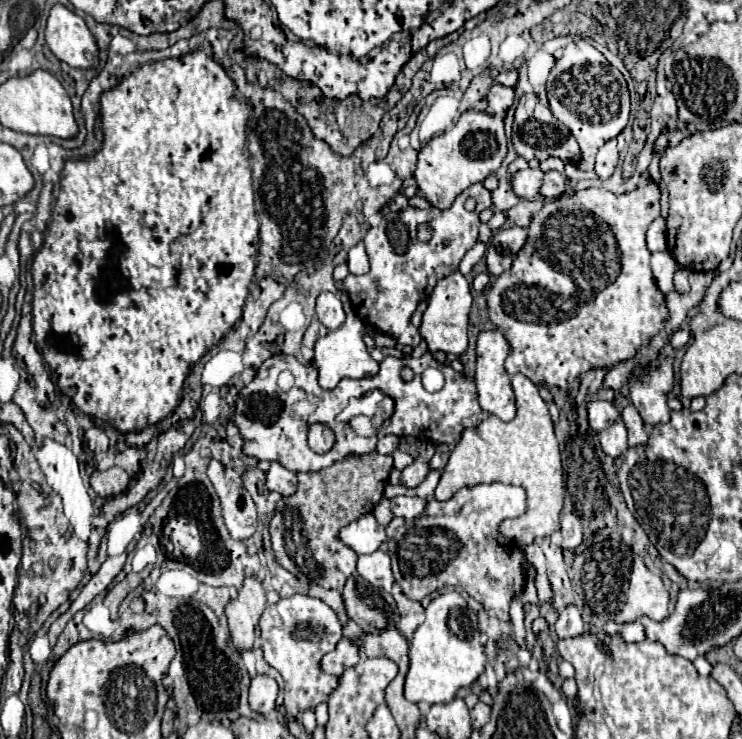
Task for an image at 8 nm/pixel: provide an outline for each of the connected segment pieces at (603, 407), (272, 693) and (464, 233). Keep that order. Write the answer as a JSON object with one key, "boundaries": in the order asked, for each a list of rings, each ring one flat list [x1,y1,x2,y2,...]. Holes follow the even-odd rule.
{"boundaries":[[[594,400,594,402,588,404,588,426,590,426,594,432,602,432,602,430,608,428,616,418,618,418,618,410,614,408,612,402]],[[258,674,250,682,250,708,268,716,274,706,276,706,276,696,278,696,278,684,274,678]],[[474,184,472,188,464,190,448,210,438,210,438,208,420,210,420,208,408,206,406,210,400,210,396,214,396,222,394,222,394,212,382,210,380,226,370,228,368,234,364,236,370,270,362,276,348,274,342,280,356,314,362,316,364,320,368,318,368,324,372,328,392,336,398,344,410,346,410,348,418,346,422,338,418,334,418,328,410,324,410,318,416,306,432,294,432,288,436,286,438,280,458,270,460,258,466,254,468,248,476,244,478,226,480,226,478,214,480,210,490,206,492,206,490,192,482,184],[468,196,478,198,474,212,468,212,464,208,464,200],[420,222,430,222,434,232,432,240,428,242,416,240,416,226]]]}

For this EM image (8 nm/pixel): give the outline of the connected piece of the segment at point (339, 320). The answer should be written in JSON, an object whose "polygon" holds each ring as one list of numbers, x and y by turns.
{"polygon":[[322,292,316,298,316,316,326,328,330,330,340,328,344,324,344,310,342,310,340,296,332,292]]}

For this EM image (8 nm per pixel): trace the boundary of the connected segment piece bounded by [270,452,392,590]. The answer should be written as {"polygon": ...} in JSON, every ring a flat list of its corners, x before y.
{"polygon":[[370,452,364,456,346,456,344,460,316,472,298,472,298,490,276,504,276,514,270,520,276,560,302,582,314,582,326,590,342,588,346,578,356,570,358,554,340,542,338,528,372,512,384,496,390,470,392,456]]}

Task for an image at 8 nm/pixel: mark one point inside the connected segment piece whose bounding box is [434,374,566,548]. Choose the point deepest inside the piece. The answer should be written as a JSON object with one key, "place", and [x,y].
{"place":[524,452]}

